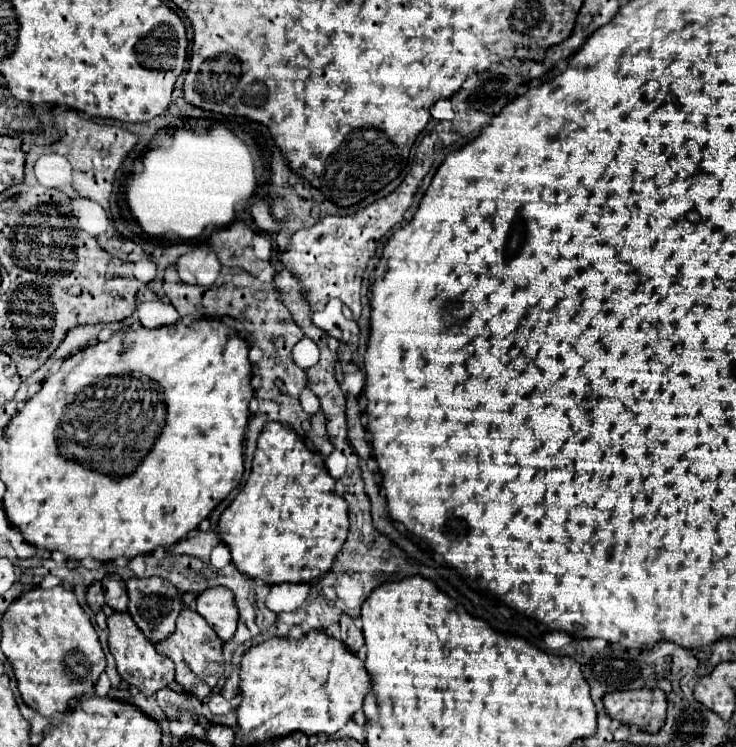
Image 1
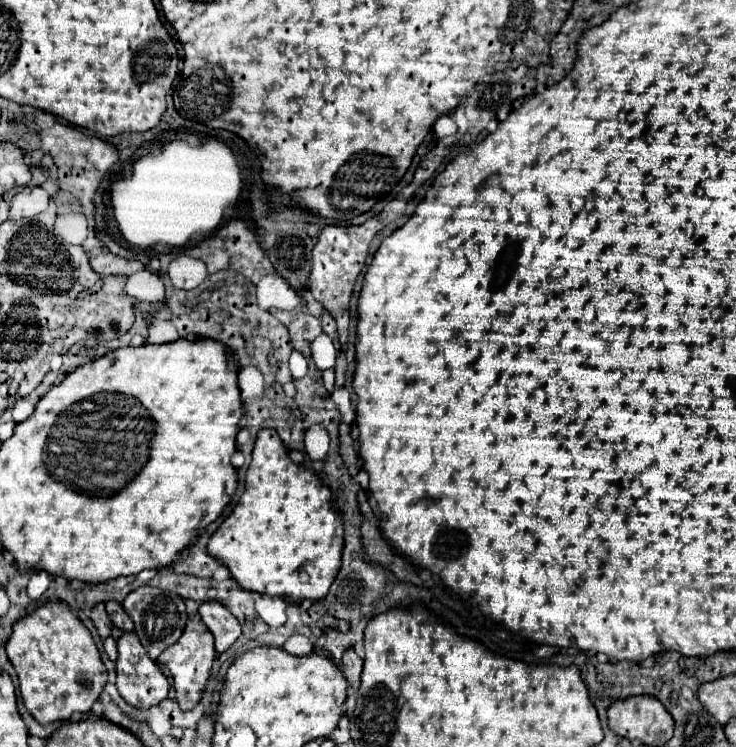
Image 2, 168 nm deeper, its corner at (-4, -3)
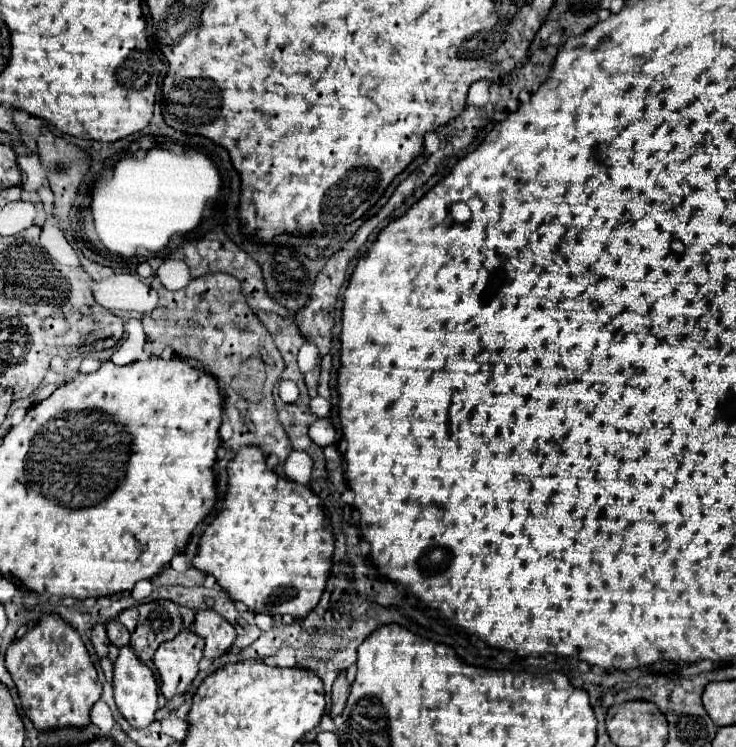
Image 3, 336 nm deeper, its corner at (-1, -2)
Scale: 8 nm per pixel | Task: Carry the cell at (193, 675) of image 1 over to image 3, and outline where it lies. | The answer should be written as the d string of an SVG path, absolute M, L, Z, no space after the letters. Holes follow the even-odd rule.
M182 630L174 640L162 642L152 662L158 672L158 686L164 698L180 696L198 674L204 640L190 630Z

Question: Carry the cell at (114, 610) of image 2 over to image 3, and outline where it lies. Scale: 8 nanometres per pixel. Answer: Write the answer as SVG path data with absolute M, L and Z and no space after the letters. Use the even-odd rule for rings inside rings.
M110 620L106 624L106 632L108 632L108 640L110 644L122 648L122 646L128 646L130 642L130 634L126 632L126 628L122 628L122 624L118 620Z

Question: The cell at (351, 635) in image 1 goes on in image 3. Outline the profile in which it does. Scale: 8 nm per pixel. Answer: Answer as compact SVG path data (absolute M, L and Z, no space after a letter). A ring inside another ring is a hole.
M346 674L338 676L338 680L332 686L332 706L330 706L330 716L332 718L342 714L342 710L346 706L346 698L348 698L348 688L350 688L350 684L346 682Z

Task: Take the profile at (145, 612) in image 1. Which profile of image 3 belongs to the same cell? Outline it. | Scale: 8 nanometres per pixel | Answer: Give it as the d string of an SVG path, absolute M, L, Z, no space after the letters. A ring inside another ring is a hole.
M168 600L128 608L120 612L118 620L130 632L130 646L142 662L150 662L156 648L162 642L176 638L182 630L178 604L170 604Z

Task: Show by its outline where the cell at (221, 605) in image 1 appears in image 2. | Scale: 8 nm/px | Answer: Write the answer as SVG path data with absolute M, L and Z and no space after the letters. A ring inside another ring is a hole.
M219 601L201 603L199 615L201 615L201 621L207 625L207 629L215 637L217 653L227 651L241 635L241 625L239 625L237 617Z

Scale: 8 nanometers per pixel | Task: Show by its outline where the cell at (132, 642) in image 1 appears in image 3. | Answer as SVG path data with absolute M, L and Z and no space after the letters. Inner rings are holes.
M130 646L122 648L118 660L114 662L114 702L130 726L146 728L154 722L154 712L158 710L158 684L152 670L134 656Z

